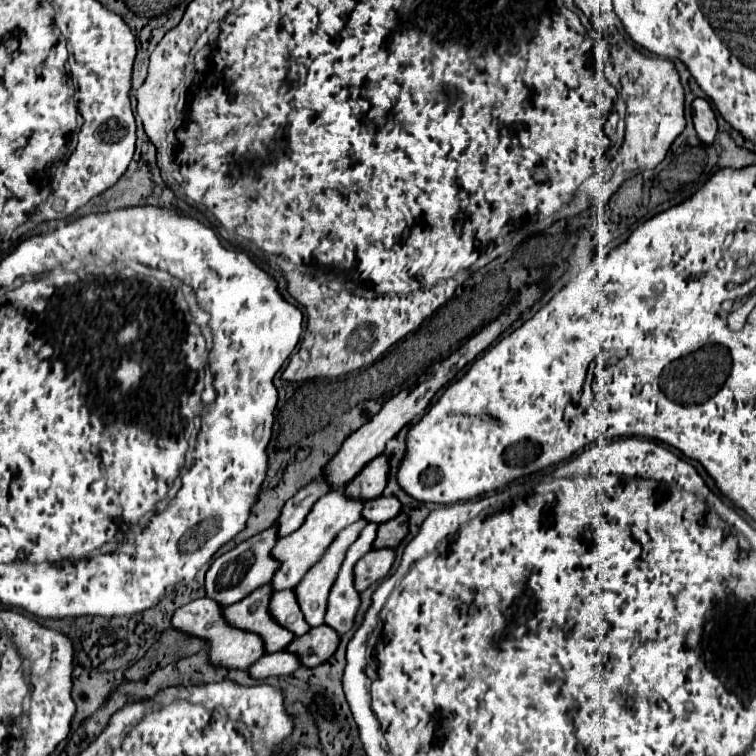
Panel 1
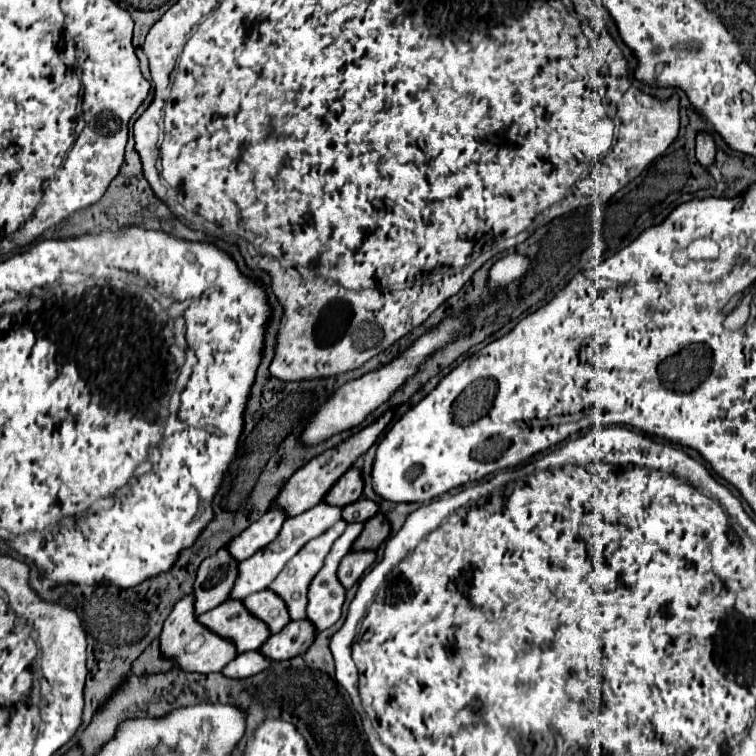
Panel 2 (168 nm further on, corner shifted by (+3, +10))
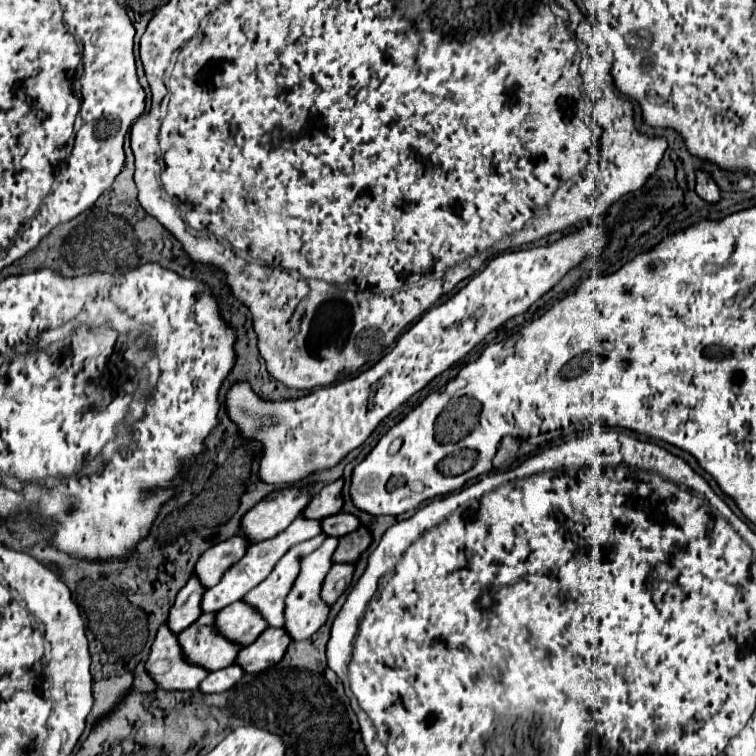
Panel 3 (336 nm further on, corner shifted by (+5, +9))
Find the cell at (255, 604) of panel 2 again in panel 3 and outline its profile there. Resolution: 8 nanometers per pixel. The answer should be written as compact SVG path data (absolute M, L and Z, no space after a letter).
M236 601L218 611L216 625L224 633L224 637L244 647L254 643L262 635L262 631L268 629L268 621L264 621L260 611L246 601Z

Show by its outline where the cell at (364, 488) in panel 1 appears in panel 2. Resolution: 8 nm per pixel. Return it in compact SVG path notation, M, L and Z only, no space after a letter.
M350 468L350 470L328 490L328 494L324 496L324 502L344 508L346 504L352 504L352 502L356 502L356 500L360 498L362 488L364 488L364 482L362 482L360 470L358 470L358 468Z

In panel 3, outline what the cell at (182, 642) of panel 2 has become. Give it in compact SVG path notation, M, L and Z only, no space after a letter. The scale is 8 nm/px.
M162 623L158 629L146 669L158 681L158 687L172 691L192 691L208 675L208 669L186 661L178 635L168 623Z

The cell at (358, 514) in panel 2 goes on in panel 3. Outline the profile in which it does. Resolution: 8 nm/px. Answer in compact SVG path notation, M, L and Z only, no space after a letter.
M336 513L332 517L326 517L322 519L322 525L324 525L324 533L330 535L330 537L344 537L352 531L356 531L360 527L360 519L352 513Z

